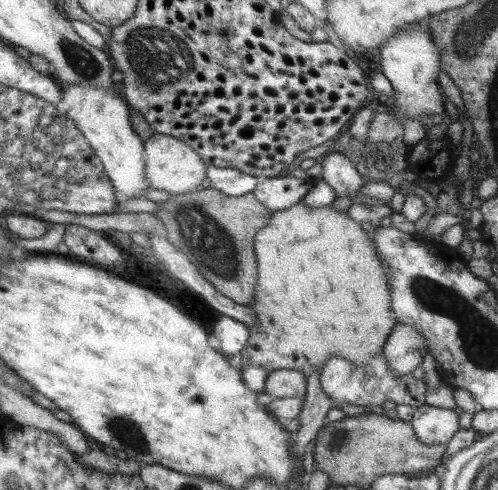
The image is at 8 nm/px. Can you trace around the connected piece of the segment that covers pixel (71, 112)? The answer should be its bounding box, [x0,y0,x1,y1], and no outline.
[61,81,151,199]

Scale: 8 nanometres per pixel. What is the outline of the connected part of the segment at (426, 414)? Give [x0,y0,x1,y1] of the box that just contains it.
[411,403,459,444]

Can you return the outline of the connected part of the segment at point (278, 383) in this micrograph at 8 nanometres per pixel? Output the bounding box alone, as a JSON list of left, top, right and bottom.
[264,370,307,398]

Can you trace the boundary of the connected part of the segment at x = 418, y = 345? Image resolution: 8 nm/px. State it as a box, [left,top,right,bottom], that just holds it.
[381,322,429,377]

